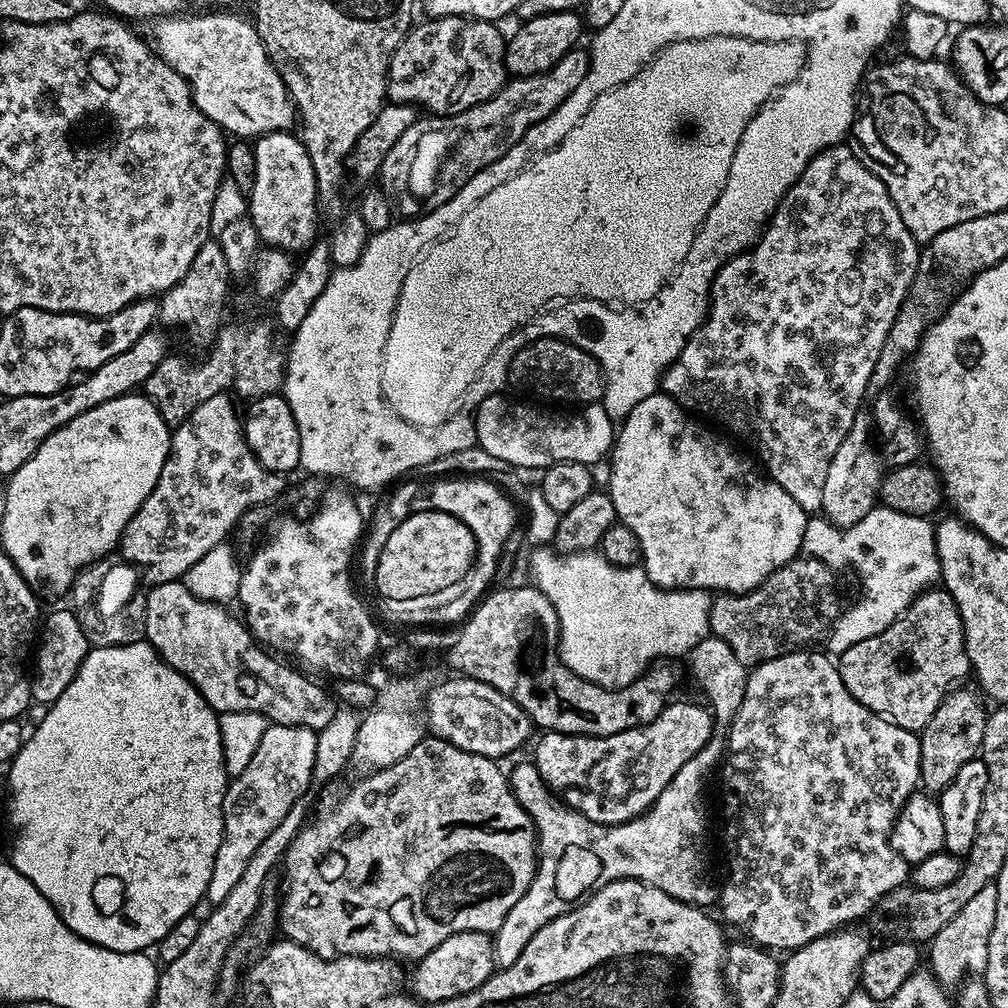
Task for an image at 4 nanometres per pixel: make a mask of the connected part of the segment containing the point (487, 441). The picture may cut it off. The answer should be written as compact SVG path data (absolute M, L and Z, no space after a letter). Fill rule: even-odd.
M504 394L488 396L476 408L476 444L517 470L543 470L558 462L596 466L603 456L605 459L611 453L613 416L600 402L583 405L579 410L564 411L568 412L551 412L548 408L519 404L516 400L507 400Z

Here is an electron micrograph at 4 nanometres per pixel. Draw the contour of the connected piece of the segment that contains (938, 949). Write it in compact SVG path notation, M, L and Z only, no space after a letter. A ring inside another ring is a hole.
M995 883L982 886L942 930L930 941L932 948L932 965L930 971L935 976L936 981L945 986L959 986L966 978L973 974L983 973L988 961L988 951L990 950L990 930L994 930L994 914L998 906L998 890Z

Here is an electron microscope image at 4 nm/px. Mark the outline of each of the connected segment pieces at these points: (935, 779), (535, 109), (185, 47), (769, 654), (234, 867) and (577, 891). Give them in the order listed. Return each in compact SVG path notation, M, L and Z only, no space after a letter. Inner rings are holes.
M956 686L946 693L938 706L938 710L934 710L930 722L926 722L923 732L919 733L919 787L929 794L944 792L946 786L950 786L950 782L954 782L954 774L958 774L958 770L962 770L962 766L966 766L966 762L977 759L978 753L982 749L982 734L986 730L986 722L988 721L988 712L986 711L986 707L984 708L985 701L982 699L981 693L977 691L975 687L972 687L973 689L964 687L965 686Z
M580 46L571 48L549 72L509 79L502 91L470 110L462 110L453 116L429 115L428 120L417 118L414 126L410 126L410 130L406 130L406 134L402 134L398 142L394 142L390 154L386 154L378 173L378 180L381 180L379 183L383 191L387 192L394 201L395 207L399 211L401 208L405 217L415 218L454 198L457 190L474 173L501 160L521 140L526 130L530 130L530 126L542 122L542 118L551 114L559 104L566 102L568 95L577 88L578 82L586 78L590 56L585 49L584 52L582 49L583 47Z
M210 10L206 16L161 16L155 21L151 39L154 51L186 81L196 105L206 118L223 128L232 138L259 138L271 132L289 131L297 123L298 113L288 87L270 62L251 19L230 16L226 10Z
M804 554L774 570L752 592L722 592L712 601L708 626L711 635L722 638L738 662L755 666L807 649L835 624L842 611L836 593L836 576L823 559Z
M272 724L262 734L250 766L235 773L229 783L224 799L224 837L222 846L218 846L218 858L214 858L214 874L210 874L210 886L206 897L209 905L215 906L238 886L242 873L246 871L246 862L254 858L254 850L262 846L278 822L290 814L290 806L299 796L305 795L312 784L314 756L316 754L316 732L302 726L282 726Z
M713 734L706 746L674 774L655 804L625 824L599 824L565 804L548 787L535 763L516 764L512 772L510 768L514 798L532 817L538 835L538 863L532 882L540 884L540 888L528 888L528 900L536 904L536 900L544 900L544 892L560 892L560 896L568 896L572 906L615 880L641 880L687 904L715 905L718 888L708 881L704 787L712 776L712 767L721 763L725 752L725 737Z

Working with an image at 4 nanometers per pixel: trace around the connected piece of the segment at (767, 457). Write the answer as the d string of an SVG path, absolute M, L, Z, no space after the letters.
M838 143L812 157L804 168L804 173L781 198L776 211L772 213L764 231L760 233L759 240L747 252L740 252L718 270L710 289L710 303L704 323L688 339L676 361L664 371L662 377L664 395L677 400L689 413L699 414L701 417L709 416L704 418L709 421L717 420L712 421L717 425L725 424L733 437L741 436L760 455L759 463L763 471L771 476L774 482L778 482L778 486L782 486L782 490L786 490L786 494L790 494L790 498L794 498L794 502L798 502L798 506L802 506L802 510L809 514L820 512L822 486L826 486L830 458L834 458L838 446L842 446L842 438L850 434L850 426L854 426L856 417L861 415L860 403L864 400L864 392L869 391L868 383L874 374L878 354L882 354L886 334L890 334L890 326L894 326L898 310L916 276L916 267L922 251L921 245L912 237L910 230L906 230L884 183L857 158L851 147L844 147L843 143Z

